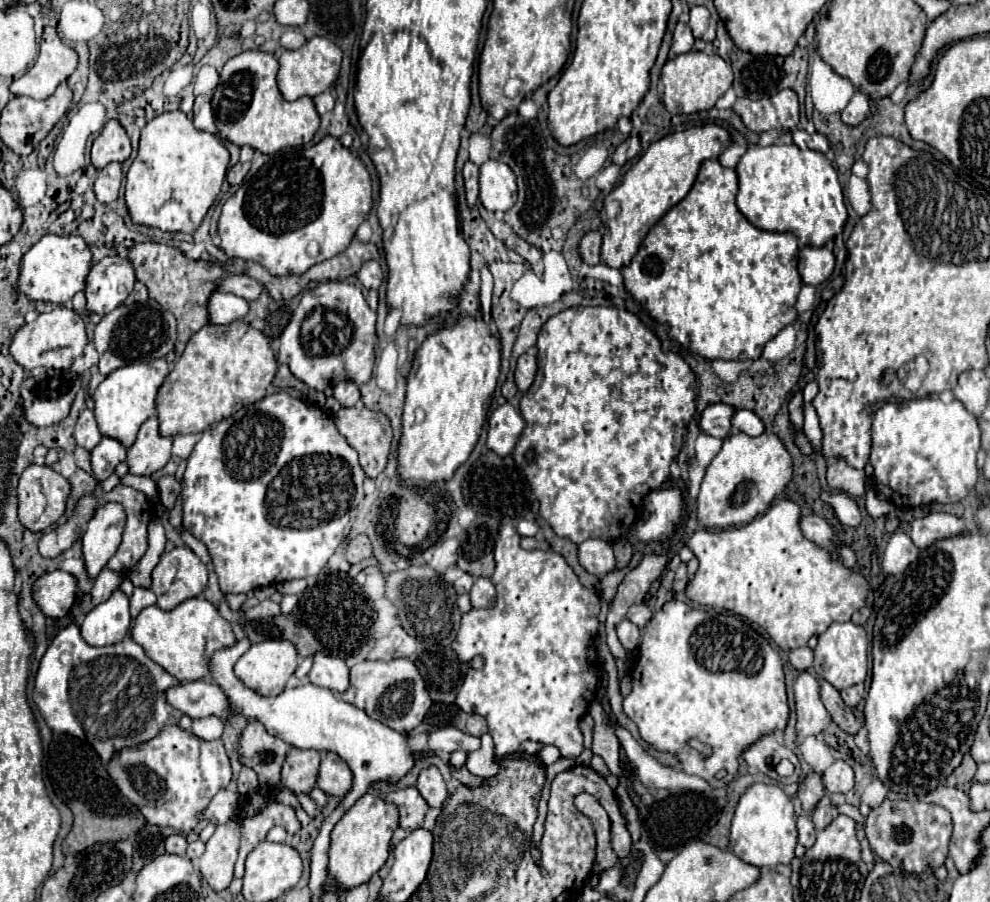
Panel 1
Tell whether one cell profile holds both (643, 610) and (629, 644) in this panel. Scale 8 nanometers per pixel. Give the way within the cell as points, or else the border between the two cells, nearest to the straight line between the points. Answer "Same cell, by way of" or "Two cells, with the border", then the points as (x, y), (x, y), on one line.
Two cells, with the border (626, 618), (629, 621), (631, 621), (631, 623), (634, 623), (641, 631)

